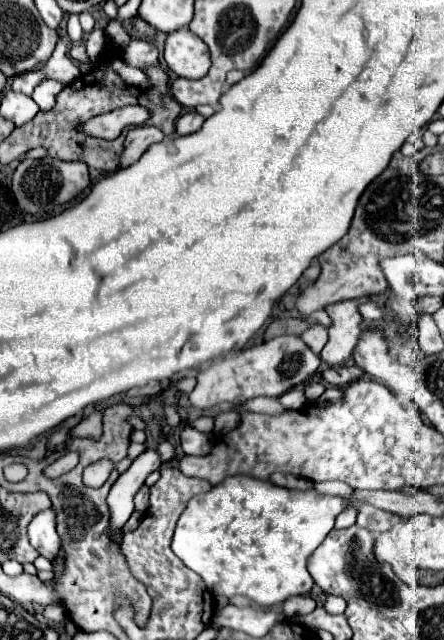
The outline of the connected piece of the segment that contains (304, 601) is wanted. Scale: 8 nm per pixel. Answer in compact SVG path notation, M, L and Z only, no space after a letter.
M293 596L293 598L285 600L281 608L283 608L283 614L289 618L303 616L303 614L309 614L315 610L315 600L309 596Z

